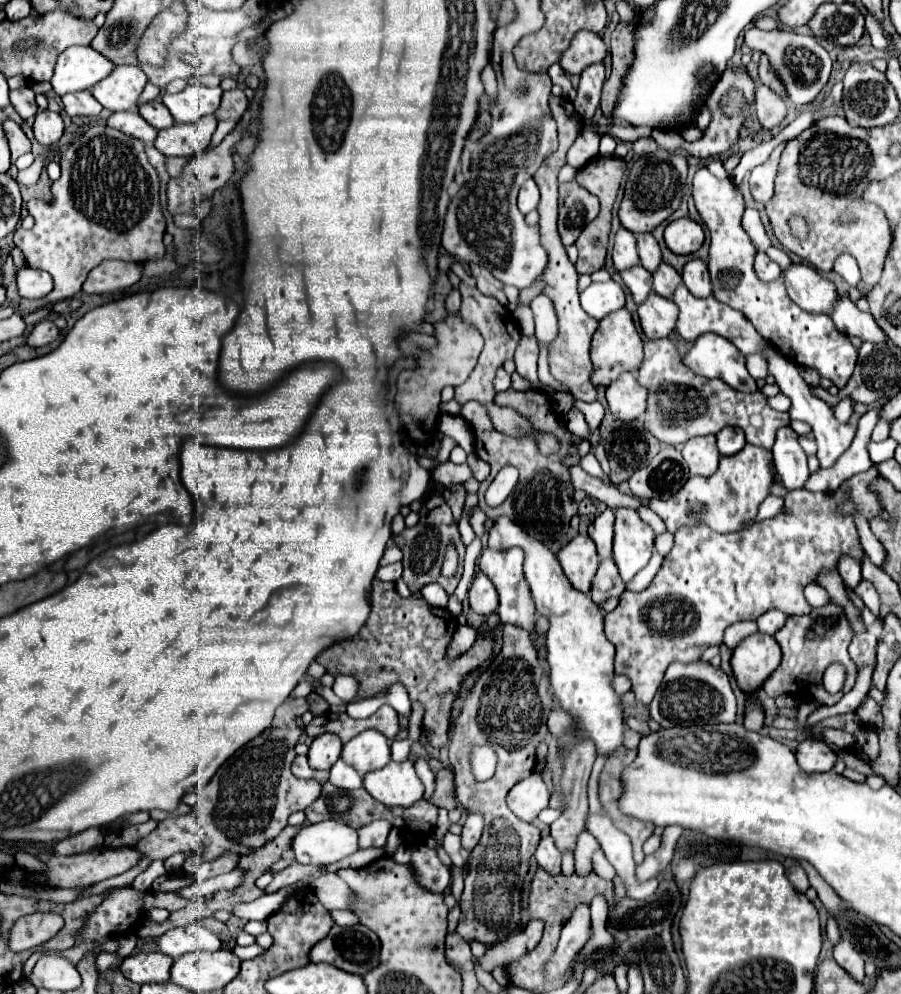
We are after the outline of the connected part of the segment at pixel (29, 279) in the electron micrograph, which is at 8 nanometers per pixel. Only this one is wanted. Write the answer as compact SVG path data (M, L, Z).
M23 268L17 272L17 288L23 298L43 298L53 290L53 280L43 270Z

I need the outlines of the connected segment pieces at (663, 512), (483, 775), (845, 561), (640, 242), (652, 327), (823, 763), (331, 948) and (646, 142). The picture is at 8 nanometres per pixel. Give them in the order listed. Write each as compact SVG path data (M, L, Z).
M747 444L741 452L733 456L721 456L718 470L713 476L693 476L669 500L649 500L649 508L663 518L669 532L675 532L681 526L691 526L699 520L707 522L717 532L741 530L741 522L755 518L761 502L771 494L771 486L775 482L775 476L769 468L771 462L771 450Z
M475 744L469 754L469 764L473 770L475 780L489 780L495 774L497 768L497 756L491 746L479 746Z
M847 554L841 556L841 560L837 564L837 570L839 570L839 574L841 574L841 578L845 580L847 586L855 588L859 584L859 580L861 580L861 562L855 560L853 556L847 556Z
M647 232L647 234L637 234L637 250L639 250L639 260L641 266L653 272L661 264L661 250L657 240Z
M651 292L651 296L637 308L637 312L639 312L643 334L651 340L665 338L675 328L677 304L673 300L657 296L655 292Z
M807 738L797 746L797 762L805 772L829 772L837 760L837 754L833 752L833 748L823 742L823 740L815 740L815 738Z
M361 924L349 928L333 926L333 930L317 946L313 946L309 958L311 962L327 962L351 974L365 974L379 962L379 938L375 932Z
M639 138L639 140L635 140L633 142L633 152L635 154L645 154L645 152L653 152L657 148L657 144L655 144L655 140L653 138Z

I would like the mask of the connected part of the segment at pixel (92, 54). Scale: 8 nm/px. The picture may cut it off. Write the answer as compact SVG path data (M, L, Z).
M73 46L61 52L61 56L57 58L51 86L59 96L89 90L97 82L107 78L113 68L113 62L91 46Z

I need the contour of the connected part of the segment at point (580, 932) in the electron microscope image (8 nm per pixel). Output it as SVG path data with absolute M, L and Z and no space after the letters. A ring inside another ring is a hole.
M581 904L575 908L569 924L565 924L565 930L561 932L559 946L547 964L549 976L563 976L563 972L569 968L577 952L585 946L585 942L591 936L591 922L589 922L589 906Z

